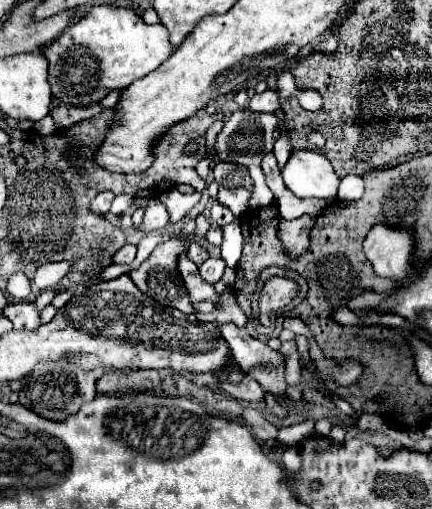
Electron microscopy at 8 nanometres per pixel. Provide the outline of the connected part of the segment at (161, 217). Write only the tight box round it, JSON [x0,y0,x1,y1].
[141,198,169,232]

